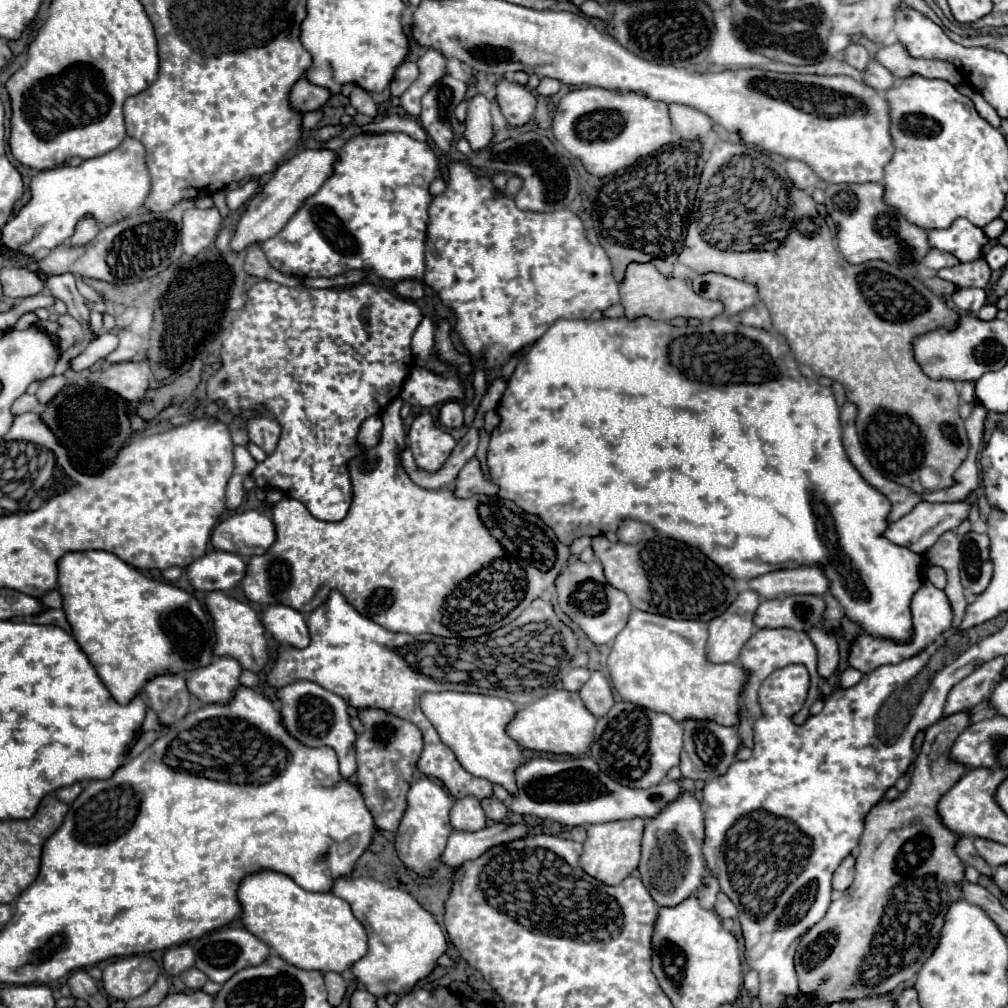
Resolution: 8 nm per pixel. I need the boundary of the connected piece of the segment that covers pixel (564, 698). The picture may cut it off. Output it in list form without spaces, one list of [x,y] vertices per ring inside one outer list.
[[[556,690],[520,708],[506,730],[526,750],[582,756],[592,744],[594,726],[596,726],[596,718],[592,716],[592,712],[588,712],[588,708],[584,708],[584,702],[580,700],[578,692]]]

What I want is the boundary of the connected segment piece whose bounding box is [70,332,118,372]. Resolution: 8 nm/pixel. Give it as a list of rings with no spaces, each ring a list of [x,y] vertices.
[[[102,332],[102,334],[98,334],[96,338],[92,338],[92,340],[88,342],[88,346],[84,348],[82,354],[78,354],[76,358],[70,360],[70,368],[72,368],[74,372],[86,370],[86,368],[90,368],[92,364],[96,364],[96,360],[106,358],[116,346],[118,346],[116,334],[112,334],[112,332]]]

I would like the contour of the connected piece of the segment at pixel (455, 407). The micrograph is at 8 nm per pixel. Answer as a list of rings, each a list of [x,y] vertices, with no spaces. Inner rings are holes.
[[[444,402],[438,410],[438,422],[446,428],[462,428],[462,406],[460,402]]]

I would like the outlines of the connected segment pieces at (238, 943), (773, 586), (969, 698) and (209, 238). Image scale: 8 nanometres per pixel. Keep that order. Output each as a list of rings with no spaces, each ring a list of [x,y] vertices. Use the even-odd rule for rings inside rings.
[[[220,928],[198,940],[192,940],[190,944],[196,954],[196,968],[200,968],[210,980],[218,984],[224,984],[224,980],[232,978],[236,972],[240,972],[240,968],[262,964],[270,954],[270,948],[246,928]]]
[[[812,564],[758,576],[750,580],[748,586],[756,590],[762,600],[768,600],[792,594],[826,594],[830,590],[830,580],[822,566]]]
[[[998,656],[998,658],[982,664],[978,670],[974,670],[964,680],[960,680],[948,696],[944,716],[952,714],[952,712],[962,712],[962,710],[974,708],[986,696],[990,696],[994,682],[1002,676],[1002,666],[1004,666],[1004,658]]]
[[[190,208],[184,212],[182,226],[182,248],[184,254],[196,256],[200,250],[210,246],[222,226],[222,216],[216,208]]]

